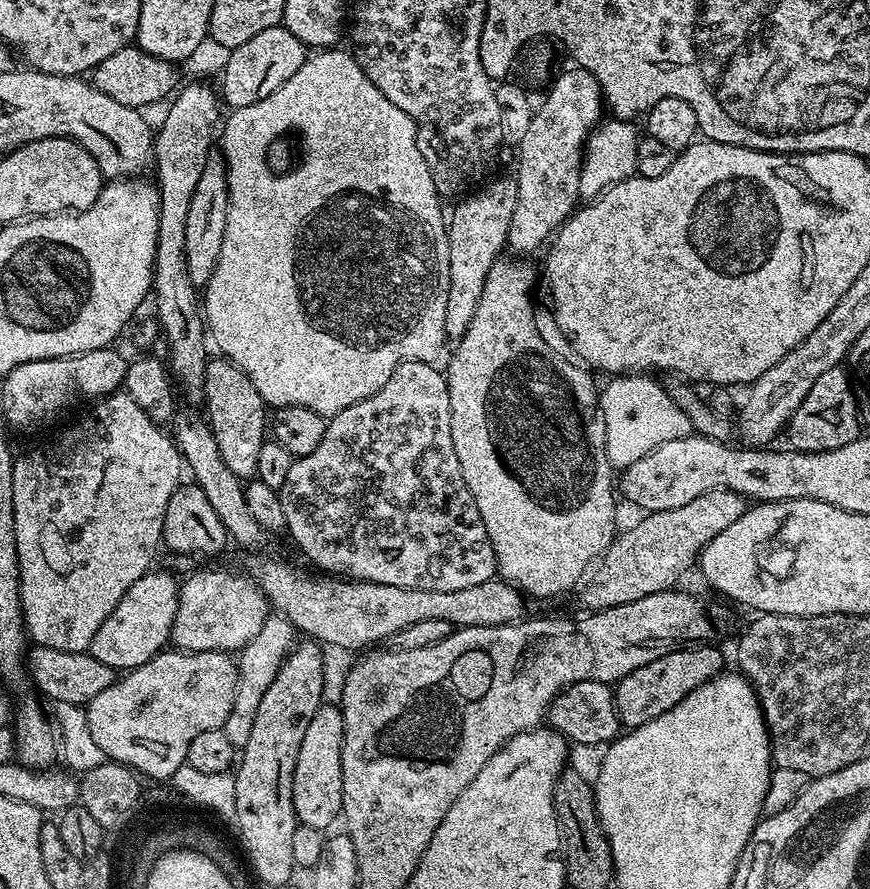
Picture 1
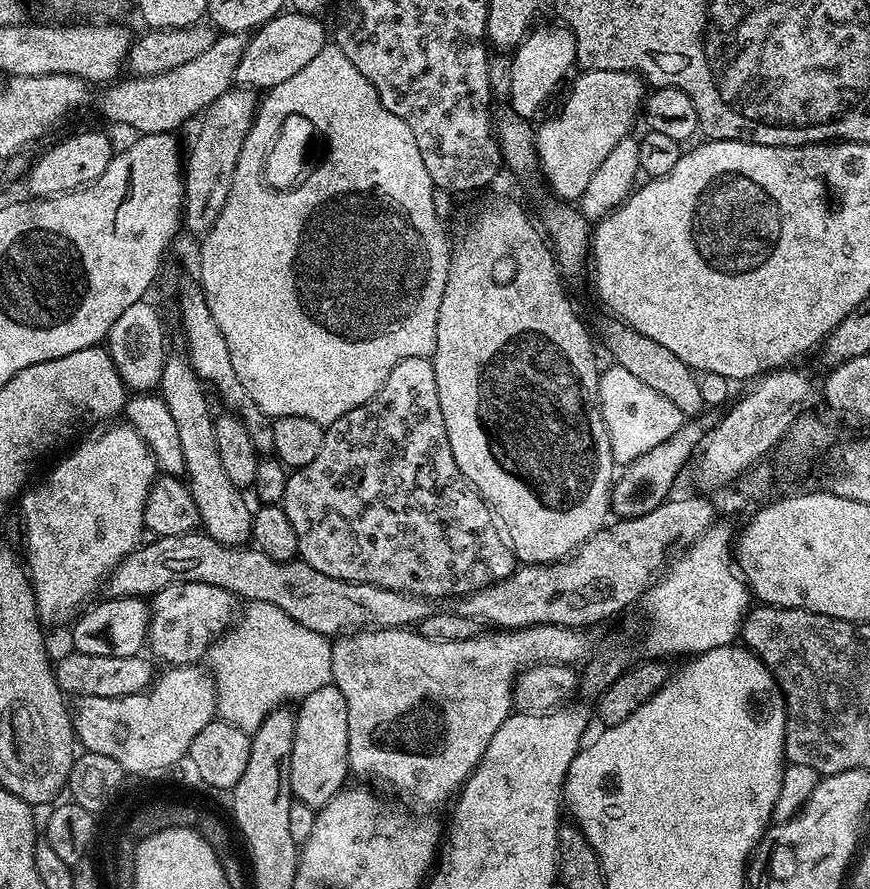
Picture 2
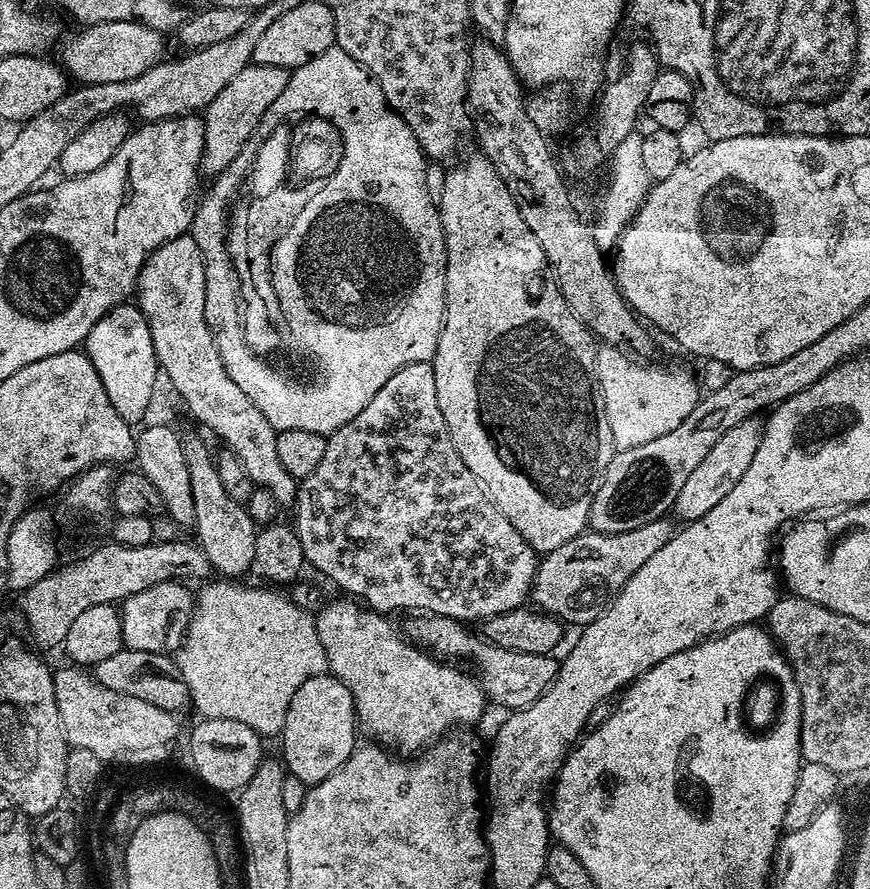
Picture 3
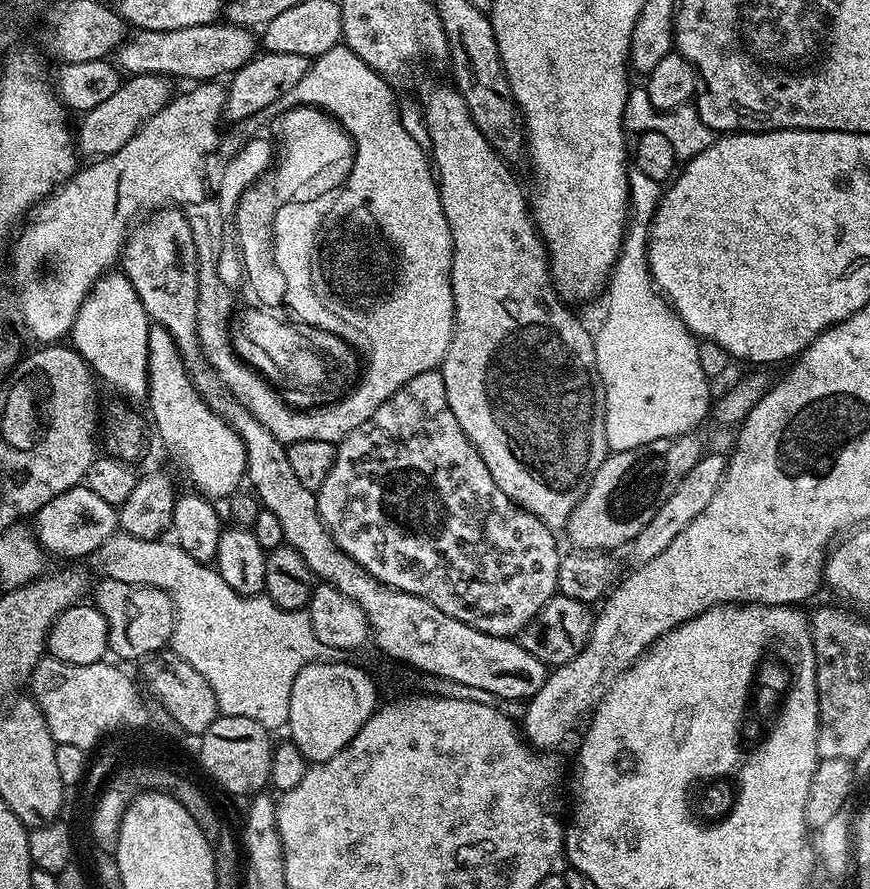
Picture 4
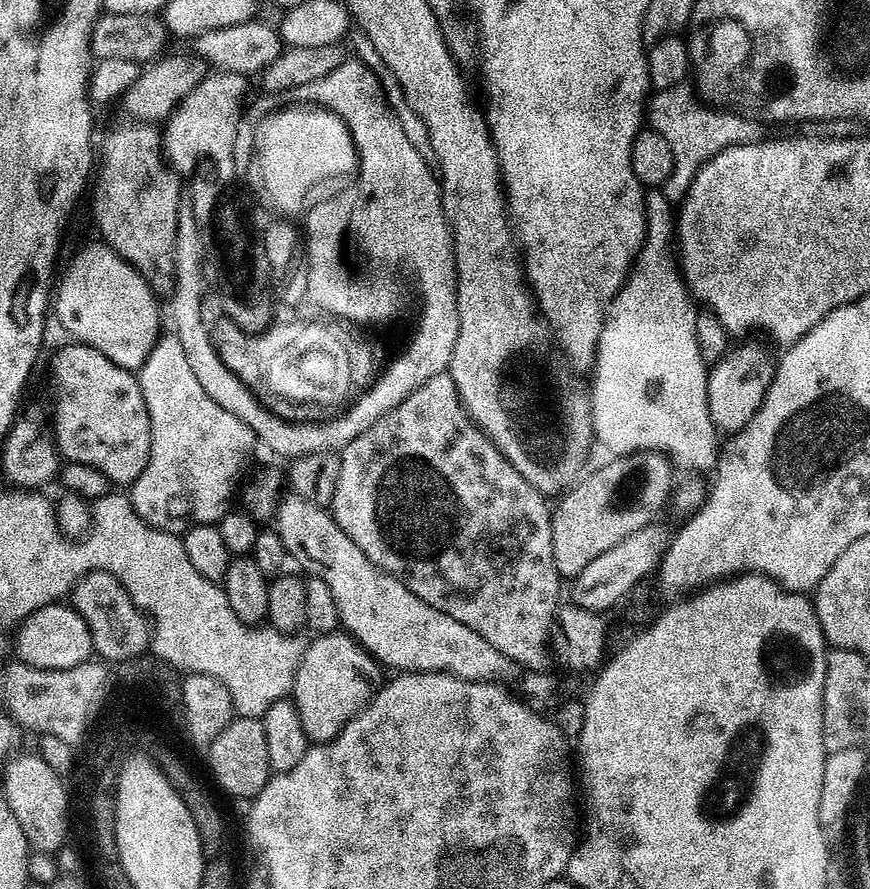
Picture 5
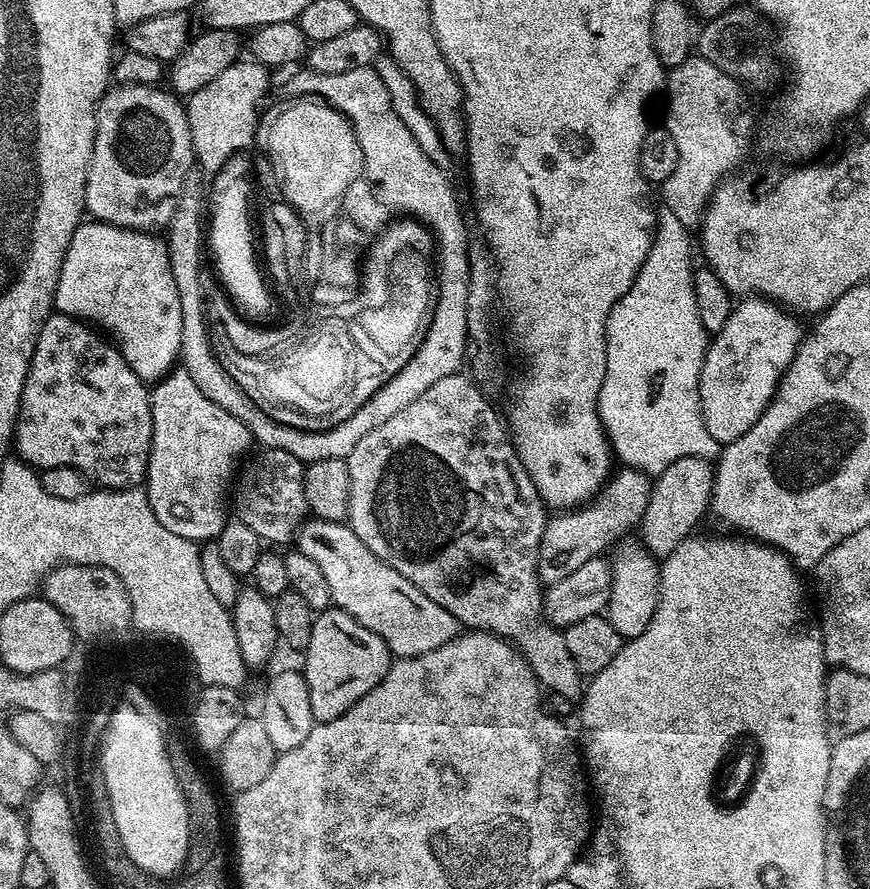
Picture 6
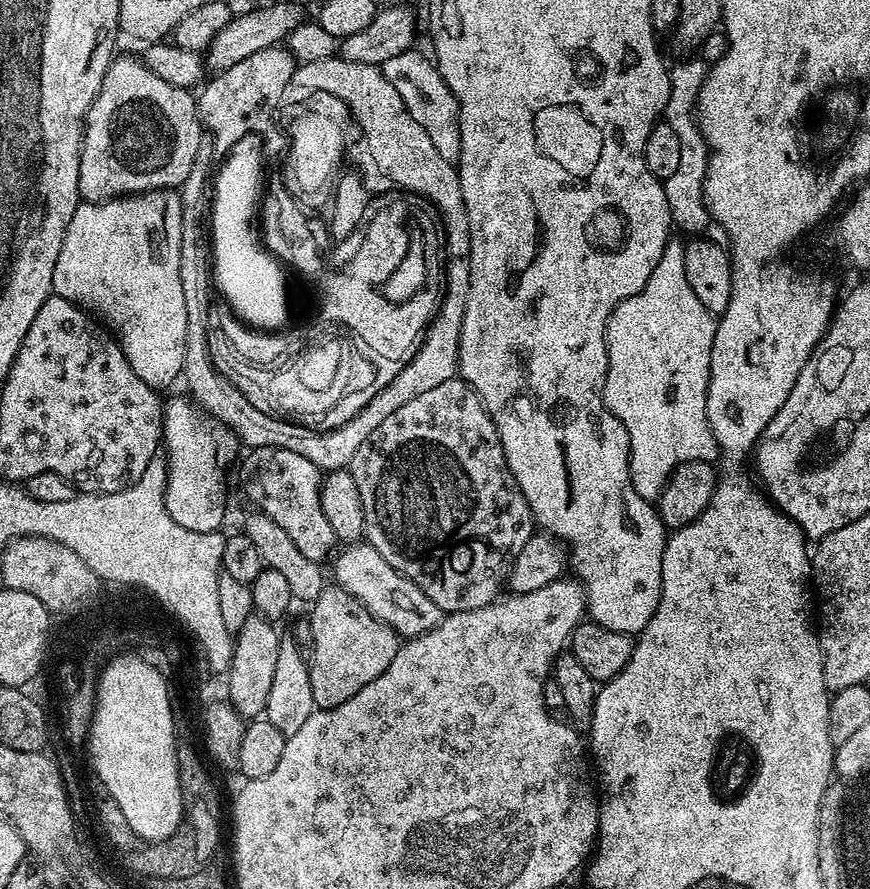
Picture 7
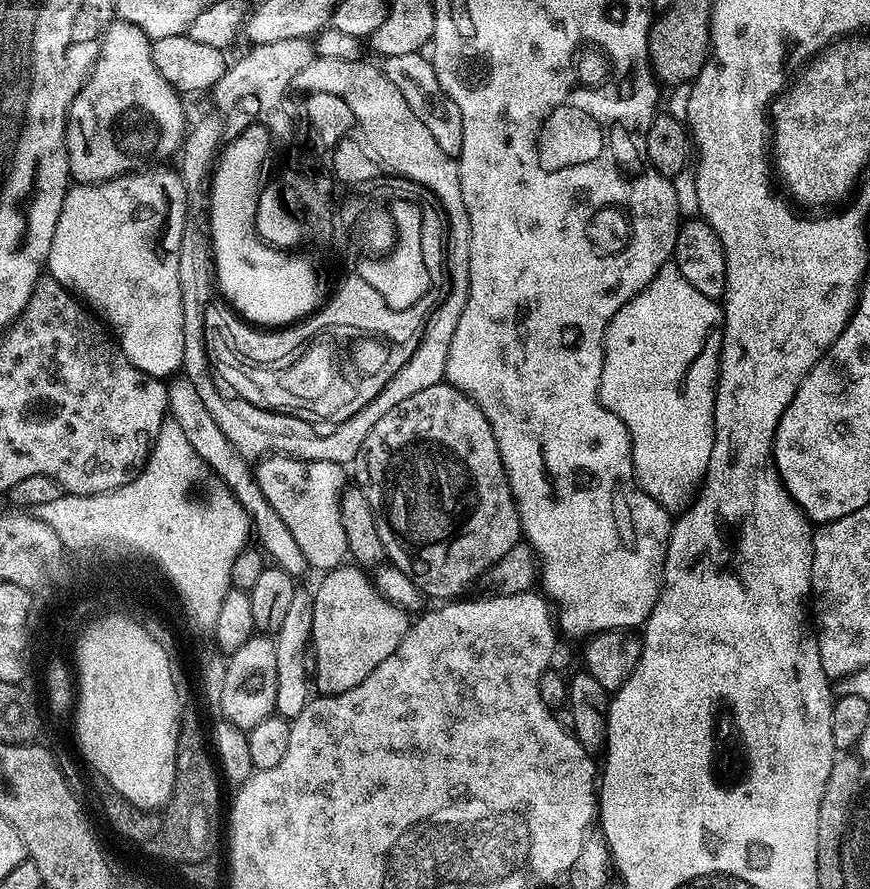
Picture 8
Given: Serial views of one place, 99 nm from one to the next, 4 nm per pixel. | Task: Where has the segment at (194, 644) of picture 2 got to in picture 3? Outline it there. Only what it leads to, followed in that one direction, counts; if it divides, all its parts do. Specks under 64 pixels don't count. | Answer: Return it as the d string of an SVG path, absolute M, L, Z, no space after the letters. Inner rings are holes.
M167 580L126 597L118 608L124 647L165 654L179 653L194 611L194 592L188 588L191 587L187 583Z

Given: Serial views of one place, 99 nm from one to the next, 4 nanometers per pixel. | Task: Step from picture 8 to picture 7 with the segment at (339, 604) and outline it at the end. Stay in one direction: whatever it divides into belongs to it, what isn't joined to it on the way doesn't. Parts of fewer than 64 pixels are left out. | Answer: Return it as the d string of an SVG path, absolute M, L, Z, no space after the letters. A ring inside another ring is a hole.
M325 587L318 599L311 601L312 642L308 673L310 694L316 708L333 708L346 698L354 698L362 686L374 682L394 662L402 643L401 637L386 622L374 618L345 588Z

